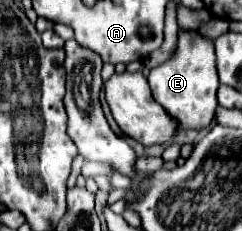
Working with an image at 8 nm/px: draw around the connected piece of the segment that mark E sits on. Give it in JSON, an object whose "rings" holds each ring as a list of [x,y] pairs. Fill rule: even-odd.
{"rings":[[[178,29],[178,43],[170,59],[150,71],[148,83],[154,99],[178,119],[180,127],[206,127],[218,107],[216,89],[218,89],[218,73],[216,73],[216,57],[214,57],[214,41],[198,33],[196,29]]]}

